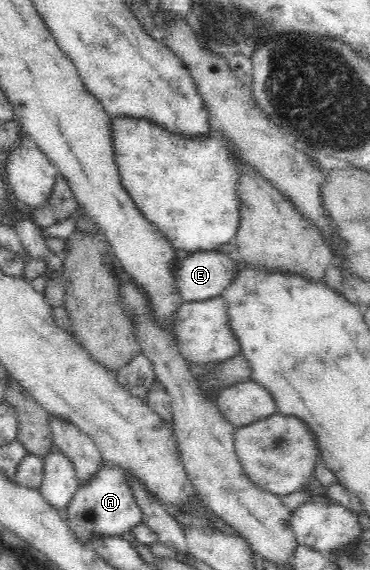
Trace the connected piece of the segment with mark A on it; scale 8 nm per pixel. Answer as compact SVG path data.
M100 463L94 477L81 483L69 502L65 515L69 528L76 537L84 540L88 539L92 533L93 535L120 536L124 533L128 534L136 523L143 521L142 508L136 502L136 496L132 492L129 481L130 478L123 469Z

